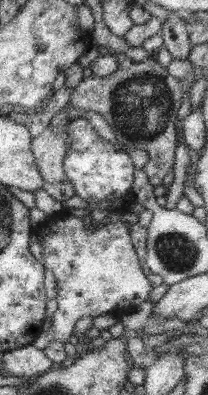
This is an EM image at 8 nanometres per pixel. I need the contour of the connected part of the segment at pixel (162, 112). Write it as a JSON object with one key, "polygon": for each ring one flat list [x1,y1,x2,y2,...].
{"polygon":[[152,54,144,61,135,61,127,70,117,70,105,77,92,76,85,78,78,86,72,88,68,100,68,106,75,106,81,110,97,112,112,126,115,136,119,142,123,142,125,149,142,149,148,152,150,162,145,163,143,170,146,172,150,185,162,184,163,178,171,174,174,164,174,152,177,146,176,118,177,111,181,104,182,89,180,80,169,74,165,66,161,66,155,54]]}

